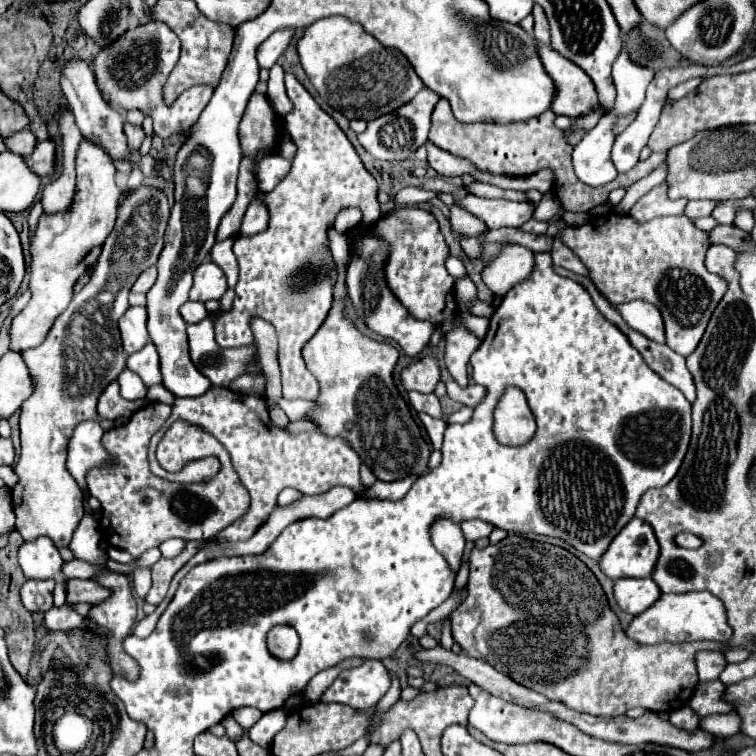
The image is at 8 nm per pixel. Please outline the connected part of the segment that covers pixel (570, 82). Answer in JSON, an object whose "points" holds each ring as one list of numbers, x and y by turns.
{"points":[[540,45,538,53,542,55,542,63,554,83,558,83,558,99,554,101,552,111,570,117,572,121,594,111,598,105,598,93,592,79,578,65,570,63,550,47]]}

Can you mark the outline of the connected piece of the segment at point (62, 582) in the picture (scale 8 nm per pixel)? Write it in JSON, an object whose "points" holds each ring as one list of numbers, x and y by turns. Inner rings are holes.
{"points":[[60,575,60,579,56,581,56,589,54,589,54,601,56,601,56,607,64,605,66,603,66,577]]}

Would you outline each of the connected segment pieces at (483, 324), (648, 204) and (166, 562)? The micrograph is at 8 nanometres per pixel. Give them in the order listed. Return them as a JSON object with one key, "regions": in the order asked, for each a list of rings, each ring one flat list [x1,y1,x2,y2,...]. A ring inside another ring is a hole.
{"regions":[[[462,313,460,317,462,317,464,325,466,325,476,337,482,339,482,337,486,335,486,331,488,331,488,319,484,319,484,317,476,317,476,315,470,315,470,313]],[[666,181,656,185,652,191,648,191,644,197,638,199,638,203,632,207,630,215,638,221,650,221,654,217,664,215,682,215,686,207,686,199,668,199,668,185]],[[190,541,186,545,186,549,174,557,174,559,160,559,158,563,152,565,152,587,146,595,146,603,152,603,152,605,158,605,164,597,166,597,166,591,168,591,168,585,172,581,172,577,176,575,176,571,188,563,190,557,194,557,198,553,198,545,194,545,194,541]]]}

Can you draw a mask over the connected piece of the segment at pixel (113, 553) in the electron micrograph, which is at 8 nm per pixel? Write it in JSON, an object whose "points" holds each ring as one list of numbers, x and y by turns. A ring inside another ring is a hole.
{"points":[[114,547,108,549,108,557,114,559,114,561,118,561,118,563,136,563,136,557,132,557,128,551,114,549]]}

